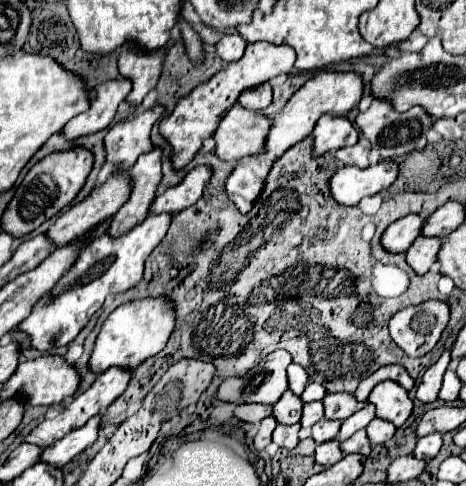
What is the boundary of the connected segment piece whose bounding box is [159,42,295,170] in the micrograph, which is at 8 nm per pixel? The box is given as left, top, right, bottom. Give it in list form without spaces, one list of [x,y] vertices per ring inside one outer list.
[[[253,42],[247,46],[241,60],[227,64],[225,70],[217,72],[209,82],[199,84],[193,92],[179,98],[175,110],[169,116],[165,116],[159,124],[159,134],[173,146],[173,156],[171,156],[173,170],[185,168],[195,158],[195,154],[201,148],[201,142],[215,132],[215,126],[221,122],[223,114],[231,110],[231,106],[237,102],[243,90],[269,82],[279,74],[289,74],[293,62],[295,62],[295,52],[289,46],[271,46],[269,42]]]

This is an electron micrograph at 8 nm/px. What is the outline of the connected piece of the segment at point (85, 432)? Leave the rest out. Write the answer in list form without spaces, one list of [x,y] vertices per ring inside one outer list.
[[[99,416],[91,418],[83,428],[73,430],[65,438],[43,448],[39,460],[53,468],[63,468],[73,456],[77,456],[79,452],[83,452],[87,446],[91,446],[97,440],[97,430],[99,430]]]

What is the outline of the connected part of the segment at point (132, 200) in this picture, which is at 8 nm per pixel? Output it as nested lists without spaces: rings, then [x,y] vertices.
[[[153,148],[149,154],[143,154],[129,170],[131,194],[129,200],[117,210],[107,228],[111,238],[117,238],[133,230],[139,222],[147,218],[147,210],[155,198],[155,190],[161,182],[161,150]]]

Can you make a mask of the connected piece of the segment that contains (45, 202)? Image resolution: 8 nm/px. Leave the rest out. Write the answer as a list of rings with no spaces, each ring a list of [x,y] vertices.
[[[73,148],[65,152],[53,152],[39,160],[25,176],[21,186],[17,188],[13,200],[9,202],[7,210],[3,212],[1,228],[3,232],[11,234],[13,238],[21,238],[33,230],[37,230],[45,220],[59,214],[65,206],[73,202],[73,198],[79,194],[79,190],[85,184],[85,178],[89,176],[93,168],[93,154],[87,154],[83,148]]]

